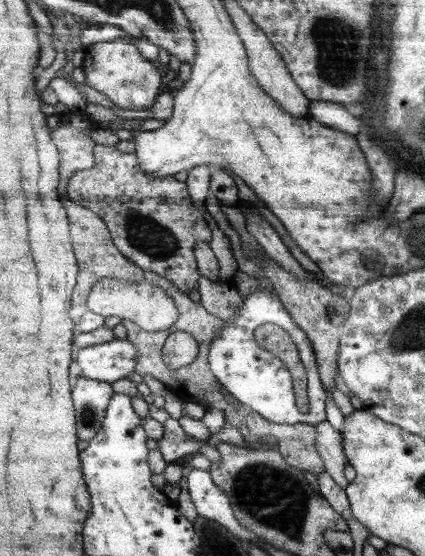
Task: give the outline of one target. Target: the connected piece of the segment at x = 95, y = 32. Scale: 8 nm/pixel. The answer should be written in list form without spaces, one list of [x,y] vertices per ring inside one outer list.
[[[94,25],[94,27],[82,27],[82,33],[80,33],[80,47],[84,45],[94,45],[94,43],[102,43],[102,41],[118,41],[118,39],[126,39],[130,43],[134,43],[138,47],[138,51],[144,55],[144,59],[148,61],[158,61],[158,47],[148,43],[148,41],[140,41],[140,39],[134,39],[134,37],[128,37],[122,29],[118,27],[112,27],[112,25]]]

